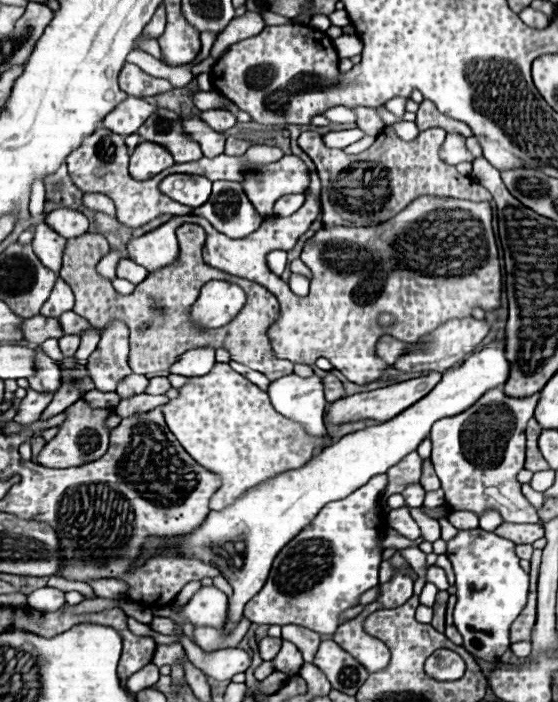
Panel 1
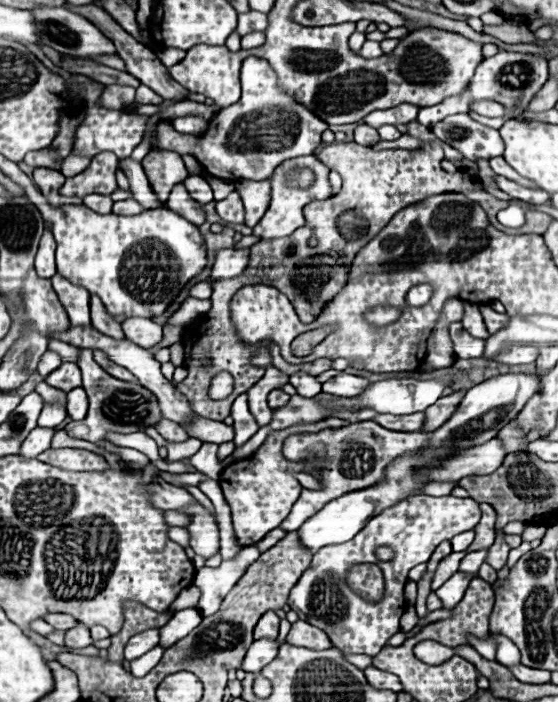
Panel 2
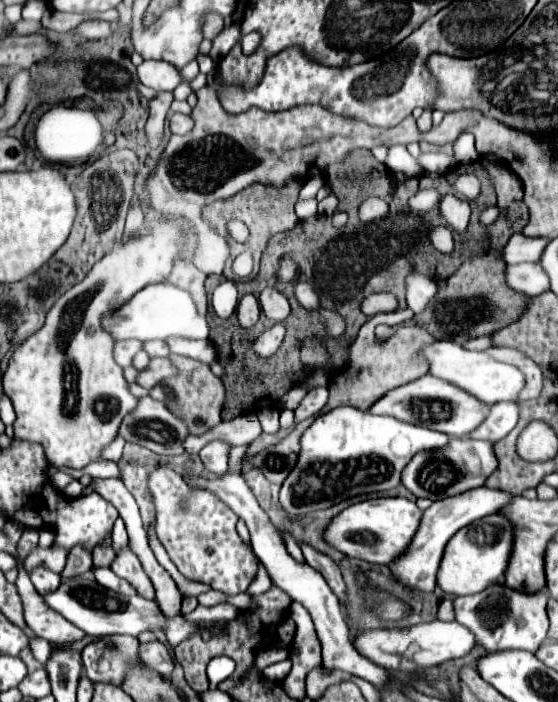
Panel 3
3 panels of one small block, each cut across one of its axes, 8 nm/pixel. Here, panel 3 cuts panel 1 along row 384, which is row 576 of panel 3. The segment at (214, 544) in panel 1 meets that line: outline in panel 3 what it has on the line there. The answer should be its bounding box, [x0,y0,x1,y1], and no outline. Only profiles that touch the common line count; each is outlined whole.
[436,514,514,596]

